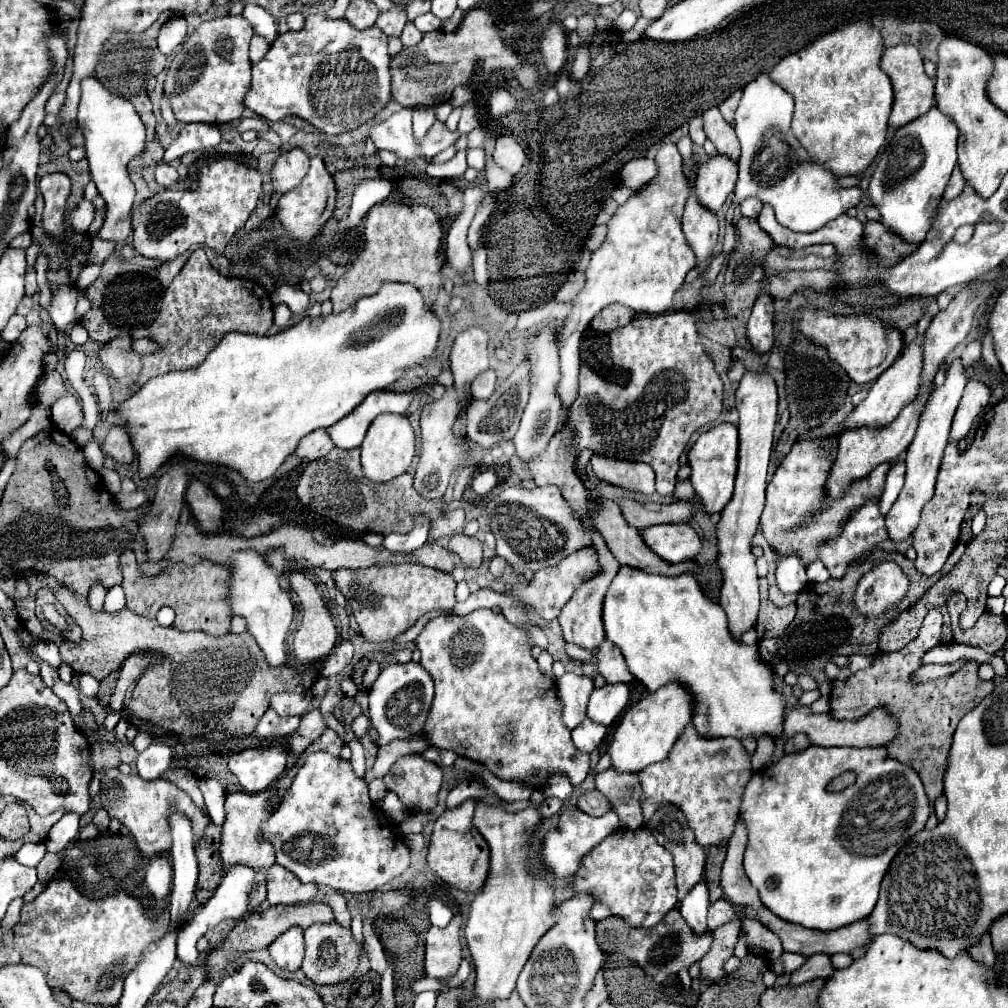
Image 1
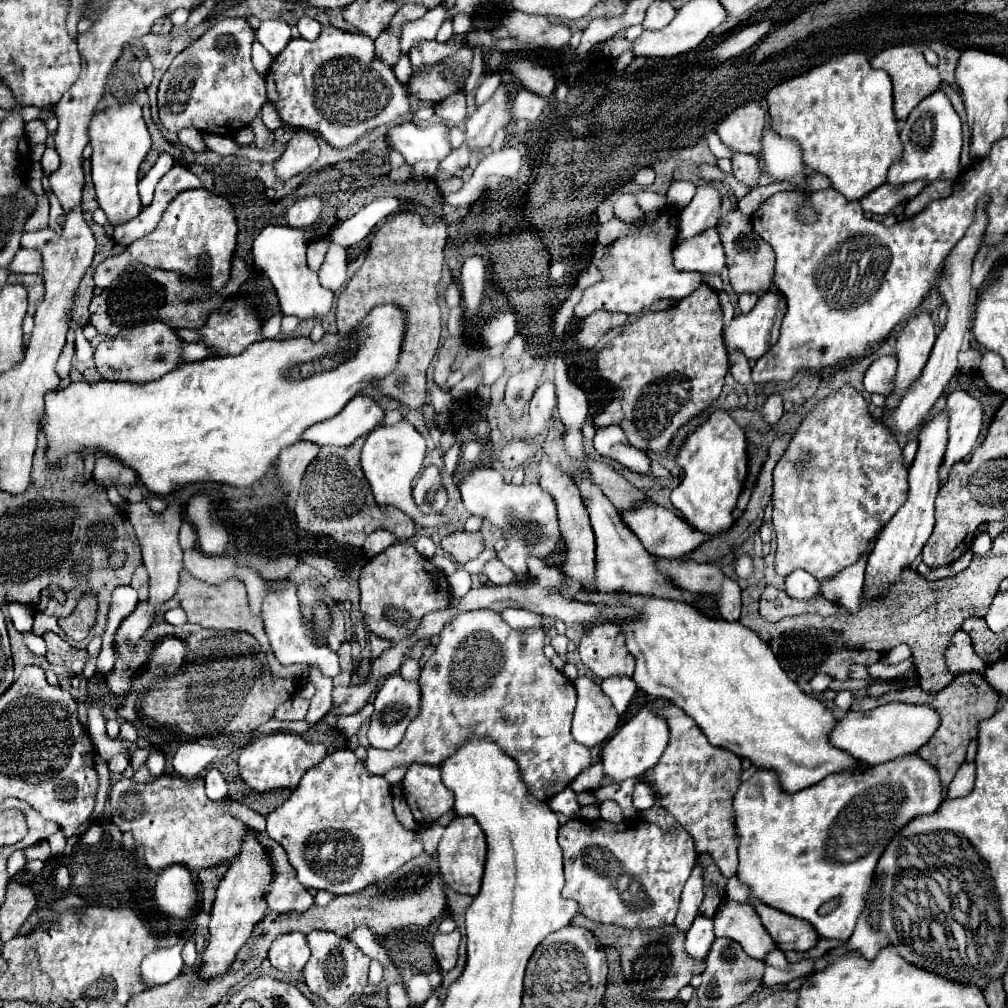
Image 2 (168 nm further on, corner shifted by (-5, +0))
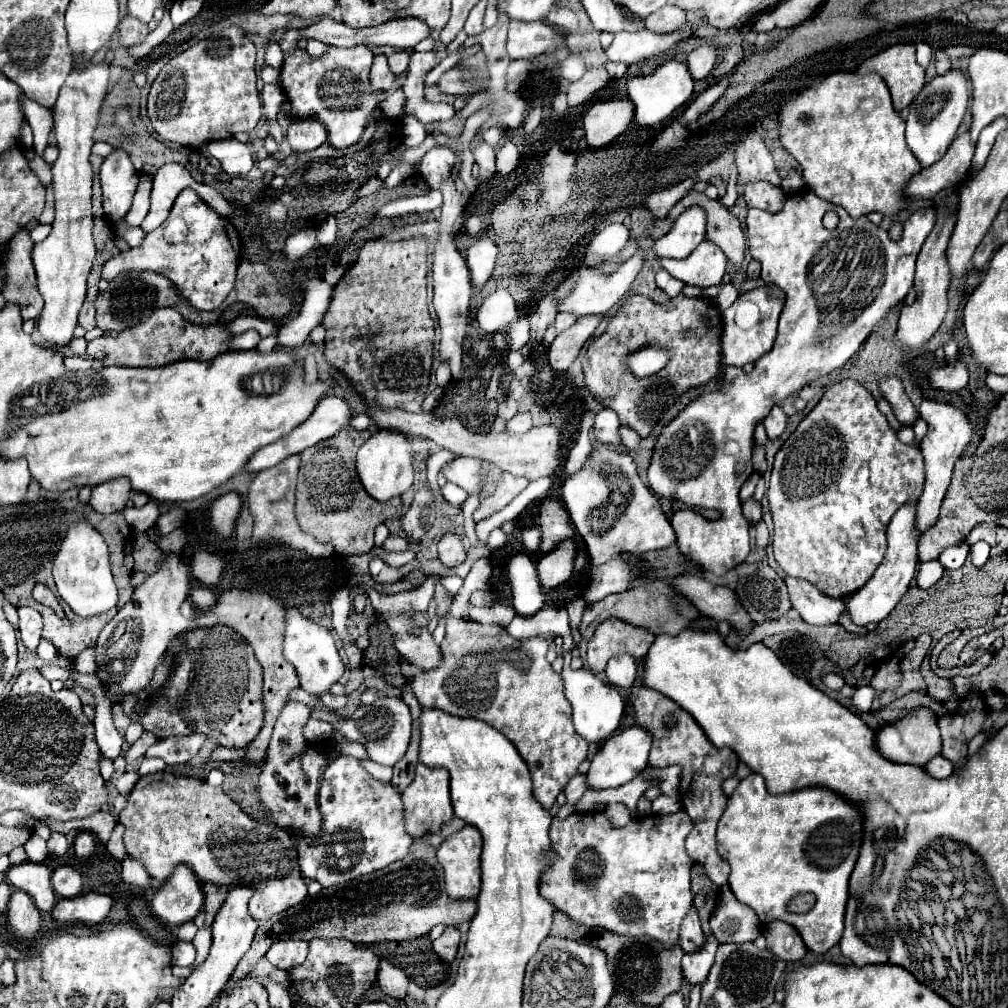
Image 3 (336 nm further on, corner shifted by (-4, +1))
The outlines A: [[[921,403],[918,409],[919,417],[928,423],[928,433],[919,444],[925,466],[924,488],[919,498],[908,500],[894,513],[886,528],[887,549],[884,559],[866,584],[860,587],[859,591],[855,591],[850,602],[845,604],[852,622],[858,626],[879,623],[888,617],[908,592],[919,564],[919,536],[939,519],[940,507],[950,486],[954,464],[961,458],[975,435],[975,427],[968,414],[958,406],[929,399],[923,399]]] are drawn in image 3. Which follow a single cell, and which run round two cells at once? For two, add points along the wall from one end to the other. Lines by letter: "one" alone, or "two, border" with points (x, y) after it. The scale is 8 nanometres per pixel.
A: two, border (919, 498), (916, 504), (914, 524), (920, 534)

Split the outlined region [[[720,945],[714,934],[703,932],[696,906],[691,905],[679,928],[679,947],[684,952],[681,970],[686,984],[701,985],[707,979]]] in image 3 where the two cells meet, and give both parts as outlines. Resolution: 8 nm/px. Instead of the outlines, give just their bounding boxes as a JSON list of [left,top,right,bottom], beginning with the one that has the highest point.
[[679,905,704,952],[681,933,720,986]]

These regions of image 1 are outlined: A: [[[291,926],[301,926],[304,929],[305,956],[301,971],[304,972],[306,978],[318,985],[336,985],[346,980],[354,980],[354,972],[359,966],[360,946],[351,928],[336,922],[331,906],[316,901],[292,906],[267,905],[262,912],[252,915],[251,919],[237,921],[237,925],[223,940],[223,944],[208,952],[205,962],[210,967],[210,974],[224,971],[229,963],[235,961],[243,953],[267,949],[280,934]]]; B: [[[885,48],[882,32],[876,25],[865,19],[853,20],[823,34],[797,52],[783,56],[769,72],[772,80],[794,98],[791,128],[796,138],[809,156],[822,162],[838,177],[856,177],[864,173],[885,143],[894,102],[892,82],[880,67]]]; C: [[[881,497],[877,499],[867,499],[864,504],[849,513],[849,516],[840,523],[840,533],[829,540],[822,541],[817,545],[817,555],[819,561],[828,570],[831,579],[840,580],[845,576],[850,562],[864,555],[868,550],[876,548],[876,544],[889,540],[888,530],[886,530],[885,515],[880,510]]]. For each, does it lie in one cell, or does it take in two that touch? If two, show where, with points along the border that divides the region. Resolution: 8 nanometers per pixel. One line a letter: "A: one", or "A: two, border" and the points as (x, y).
A: two, border (334, 920), (315, 922), (304, 929)
B: one
C: one

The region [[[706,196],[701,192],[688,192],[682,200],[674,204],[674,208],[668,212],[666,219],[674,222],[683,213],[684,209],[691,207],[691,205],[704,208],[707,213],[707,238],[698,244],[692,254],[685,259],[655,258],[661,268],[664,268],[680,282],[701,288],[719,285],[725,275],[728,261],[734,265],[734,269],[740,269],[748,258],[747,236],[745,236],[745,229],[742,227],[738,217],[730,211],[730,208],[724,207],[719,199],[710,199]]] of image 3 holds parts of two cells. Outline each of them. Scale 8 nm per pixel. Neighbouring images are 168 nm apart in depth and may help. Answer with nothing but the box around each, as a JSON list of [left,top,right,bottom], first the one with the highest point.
[[667,191,748,269],[655,239,727,286]]

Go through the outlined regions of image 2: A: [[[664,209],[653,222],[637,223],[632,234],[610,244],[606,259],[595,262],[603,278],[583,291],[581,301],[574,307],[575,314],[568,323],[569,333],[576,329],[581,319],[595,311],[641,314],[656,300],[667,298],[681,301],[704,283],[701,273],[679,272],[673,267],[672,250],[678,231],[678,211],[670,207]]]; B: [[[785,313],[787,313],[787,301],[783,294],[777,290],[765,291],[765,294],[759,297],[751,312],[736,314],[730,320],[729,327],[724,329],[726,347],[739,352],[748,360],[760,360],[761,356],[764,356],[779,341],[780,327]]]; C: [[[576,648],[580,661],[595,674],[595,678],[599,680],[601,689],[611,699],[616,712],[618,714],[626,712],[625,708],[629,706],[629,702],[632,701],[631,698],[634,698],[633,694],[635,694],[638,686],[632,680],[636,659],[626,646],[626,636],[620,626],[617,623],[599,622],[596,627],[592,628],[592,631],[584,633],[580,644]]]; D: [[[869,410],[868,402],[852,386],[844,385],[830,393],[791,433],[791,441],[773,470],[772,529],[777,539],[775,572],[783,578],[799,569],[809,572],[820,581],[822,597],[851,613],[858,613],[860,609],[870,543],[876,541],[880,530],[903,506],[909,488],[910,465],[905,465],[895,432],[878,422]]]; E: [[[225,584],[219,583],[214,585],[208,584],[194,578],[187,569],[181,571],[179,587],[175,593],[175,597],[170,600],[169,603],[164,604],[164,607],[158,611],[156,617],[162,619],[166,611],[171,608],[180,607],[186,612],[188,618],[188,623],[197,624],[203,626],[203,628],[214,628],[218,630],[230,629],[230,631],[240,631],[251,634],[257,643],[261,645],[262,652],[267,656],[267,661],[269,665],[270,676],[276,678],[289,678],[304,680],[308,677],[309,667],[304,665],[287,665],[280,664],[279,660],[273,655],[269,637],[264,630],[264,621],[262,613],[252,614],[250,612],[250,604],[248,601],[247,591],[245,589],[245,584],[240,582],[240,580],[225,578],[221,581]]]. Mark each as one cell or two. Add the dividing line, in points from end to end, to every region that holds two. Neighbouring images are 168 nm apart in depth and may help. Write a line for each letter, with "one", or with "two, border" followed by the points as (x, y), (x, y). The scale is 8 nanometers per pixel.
A: one
B: one
C: two, border (631, 677), (629, 675), (616, 674), (599, 680)
D: two, border (865, 558), (862, 557), (855, 563), (847, 566), (836, 576), (820, 581)
E: one

